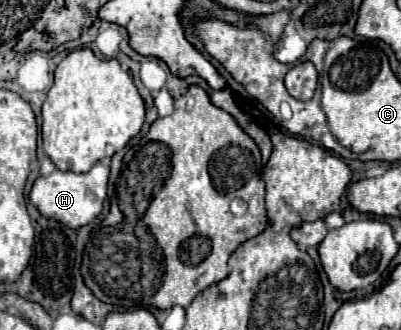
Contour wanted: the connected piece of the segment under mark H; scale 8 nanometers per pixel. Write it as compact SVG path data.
M109 159L95 163L93 169L87 173L71 173L71 171L63 173L55 169L52 173L35 179L29 193L29 201L39 209L43 217L67 223L67 227L75 229L87 225L101 213L107 195L107 179L109 179Z

